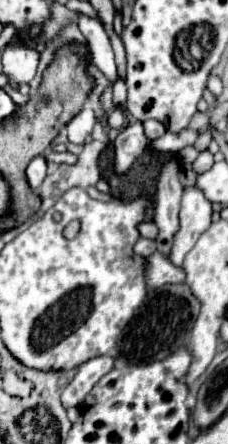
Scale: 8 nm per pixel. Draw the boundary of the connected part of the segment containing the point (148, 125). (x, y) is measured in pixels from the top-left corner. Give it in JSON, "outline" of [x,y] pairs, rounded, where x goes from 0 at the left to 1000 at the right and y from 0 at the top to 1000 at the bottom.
{"outline":[[[645,270],[627,284],[636,284],[645,311],[697,311],[724,302],[724,284],[706,284],[706,275],[689,275],[689,270]]]}

